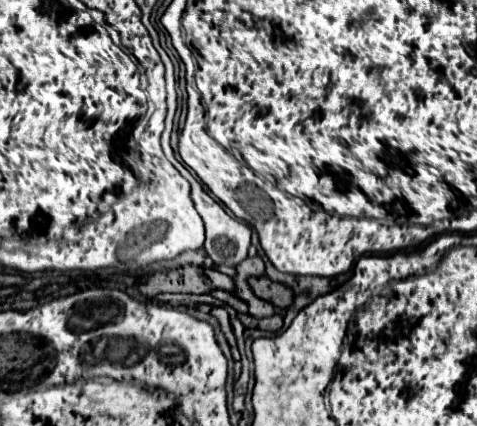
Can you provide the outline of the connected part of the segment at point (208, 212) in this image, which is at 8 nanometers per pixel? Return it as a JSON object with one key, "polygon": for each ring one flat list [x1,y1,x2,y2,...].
{"polygon":[[182,170,182,176,190,182,190,198,194,202,196,212,200,214,200,218,204,222,204,234,206,234,204,250,208,252,208,256,214,262,222,262,226,266,236,266,238,262,242,262,248,256,248,246,250,246,250,236,252,236,250,226,242,220,236,220,232,214,228,214,208,192,202,190,200,182,188,170]]}

